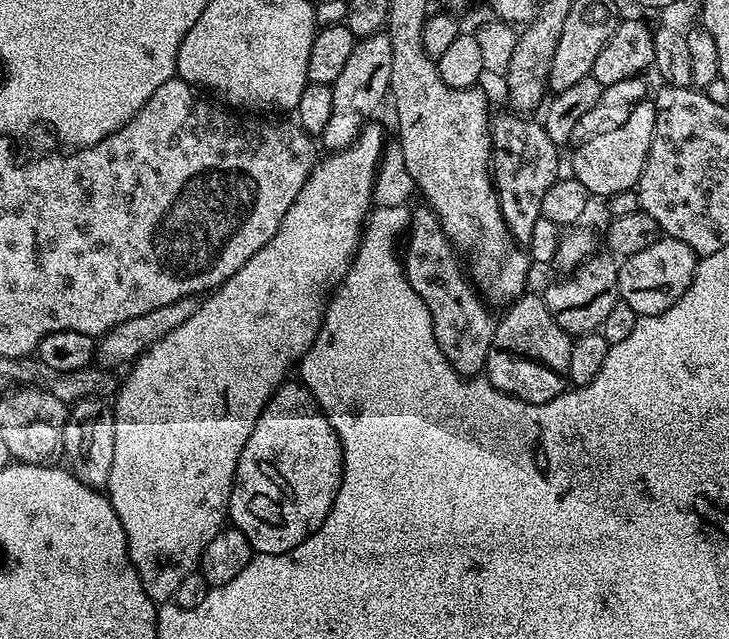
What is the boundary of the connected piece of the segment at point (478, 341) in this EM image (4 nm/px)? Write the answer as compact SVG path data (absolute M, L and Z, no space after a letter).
M427 206L417 207L412 213L412 223L407 229L406 237L408 236L408 241L403 241L402 244L402 267L404 269L404 277L408 279L412 287L414 288L416 295L420 296L431 314L431 324L432 324L432 336L433 339L438 342L439 349L446 355L447 361L454 366L457 373L461 376L466 376L469 378L477 377L487 365L489 350L492 348L493 342L493 331L496 328L496 318L495 315L491 315L490 311L485 304L485 301L481 298L480 294L476 291L475 287L471 284L471 281L465 276L463 271L456 272L456 264L452 261L452 256L454 257L454 249L447 236L444 235L444 231L440 229L440 222L437 220L436 215L432 213L432 209Z

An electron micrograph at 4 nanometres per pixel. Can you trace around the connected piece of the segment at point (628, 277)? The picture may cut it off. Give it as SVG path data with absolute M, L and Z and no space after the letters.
M659 238L646 250L641 250L627 257L620 264L617 286L619 299L636 312L637 317L662 314L686 294L690 282L696 273L698 257L686 242L678 242L671 238Z

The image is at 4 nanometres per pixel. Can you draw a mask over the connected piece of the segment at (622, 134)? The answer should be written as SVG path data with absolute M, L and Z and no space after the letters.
M646 98L638 102L623 117L621 124L605 127L603 132L594 134L594 138L579 141L576 153L572 156L571 175L576 177L582 186L586 186L589 194L596 198L607 198L620 191L630 191L635 189L640 183L640 175L646 166L646 158L650 154L650 142L654 138L654 126L656 125L656 101Z

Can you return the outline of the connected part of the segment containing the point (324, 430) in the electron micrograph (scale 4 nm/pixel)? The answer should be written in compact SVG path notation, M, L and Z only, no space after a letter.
M285 382L276 389L268 399L268 405L262 410L254 426L254 434L238 458L236 479L232 482L232 493L228 503L228 516L231 523L250 542L253 553L282 554L294 550L311 532L318 530L330 514L332 504L342 482L344 473L344 451L338 434L330 424L327 416L320 411L316 399L303 383Z

